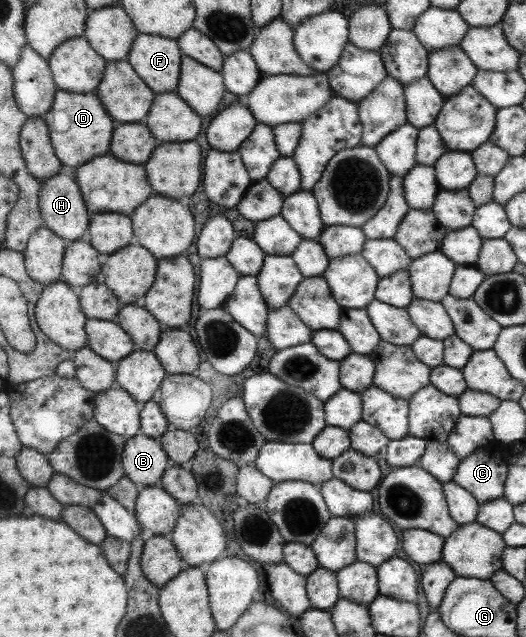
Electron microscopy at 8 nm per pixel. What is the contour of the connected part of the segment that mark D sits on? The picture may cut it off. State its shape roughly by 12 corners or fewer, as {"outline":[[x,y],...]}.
{"outline":[[56,90],[43,115],[75,169],[109,153],[112,119],[93,92]]}

